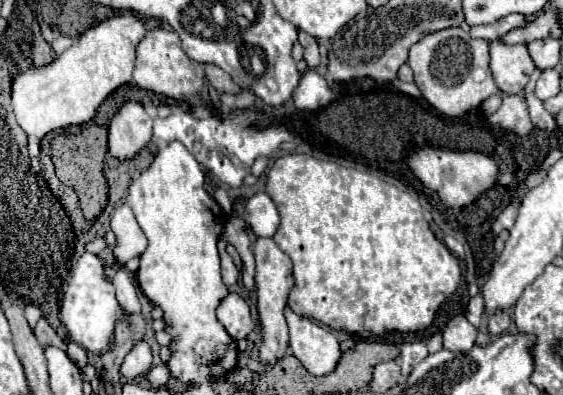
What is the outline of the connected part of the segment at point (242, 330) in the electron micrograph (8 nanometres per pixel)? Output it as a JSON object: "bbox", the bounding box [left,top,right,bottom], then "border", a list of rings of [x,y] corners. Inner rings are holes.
{"bbox":[218,294,254,338],"border":[[[228,294],[218,306],[218,320],[226,332],[234,338],[246,338],[254,330],[254,320],[248,304],[238,294]]]}

